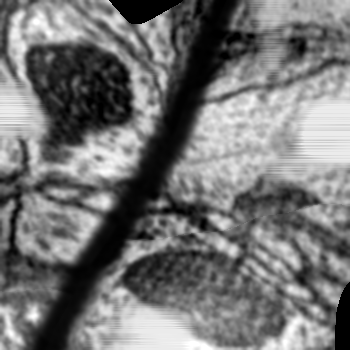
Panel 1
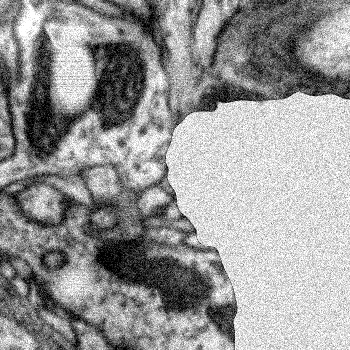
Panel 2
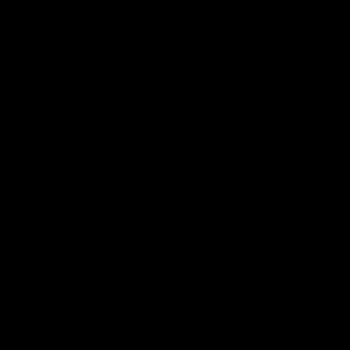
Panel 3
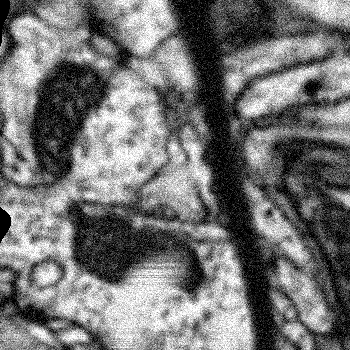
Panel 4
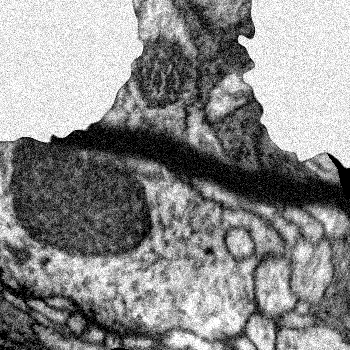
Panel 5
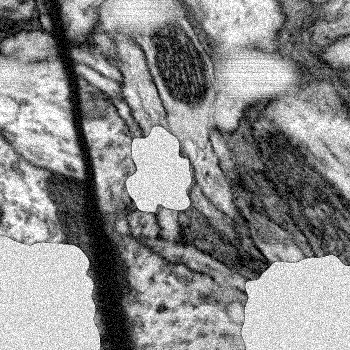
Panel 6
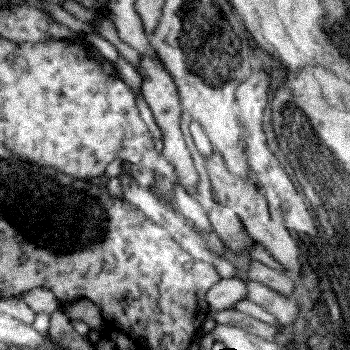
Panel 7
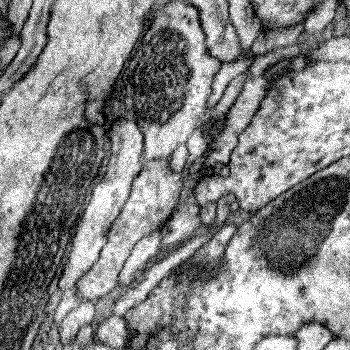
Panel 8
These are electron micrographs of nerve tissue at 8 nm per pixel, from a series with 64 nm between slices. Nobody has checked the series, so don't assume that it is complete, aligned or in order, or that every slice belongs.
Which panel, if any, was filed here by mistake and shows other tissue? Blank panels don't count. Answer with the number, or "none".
none

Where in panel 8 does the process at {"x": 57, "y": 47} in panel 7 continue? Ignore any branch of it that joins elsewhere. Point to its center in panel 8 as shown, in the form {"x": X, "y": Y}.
{"x": 320, "y": 117}

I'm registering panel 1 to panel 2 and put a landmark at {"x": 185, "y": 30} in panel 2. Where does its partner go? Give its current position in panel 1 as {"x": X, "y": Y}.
{"x": 172, "y": 48}

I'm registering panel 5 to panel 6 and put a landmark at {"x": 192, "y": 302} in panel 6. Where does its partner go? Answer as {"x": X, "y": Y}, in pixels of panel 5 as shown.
{"x": 196, "y": 238}

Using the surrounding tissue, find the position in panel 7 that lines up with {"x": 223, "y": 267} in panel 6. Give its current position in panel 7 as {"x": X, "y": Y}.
{"x": 204, "y": 238}

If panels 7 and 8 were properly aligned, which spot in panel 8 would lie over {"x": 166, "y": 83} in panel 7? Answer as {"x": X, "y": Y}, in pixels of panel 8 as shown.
{"x": 208, "y": 108}

